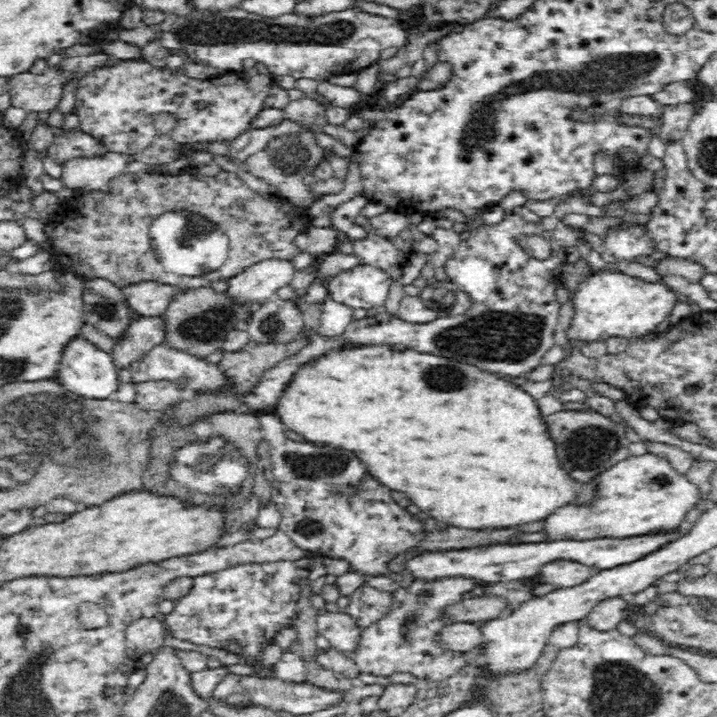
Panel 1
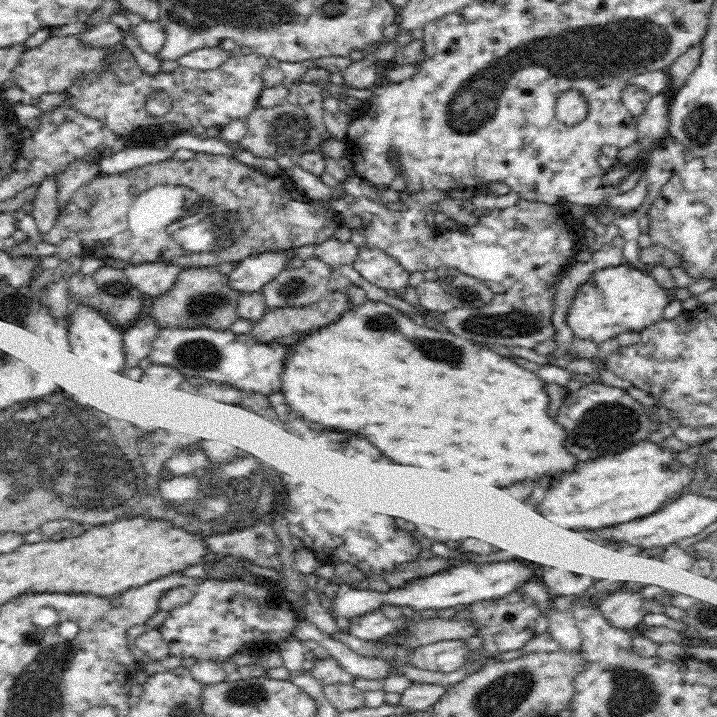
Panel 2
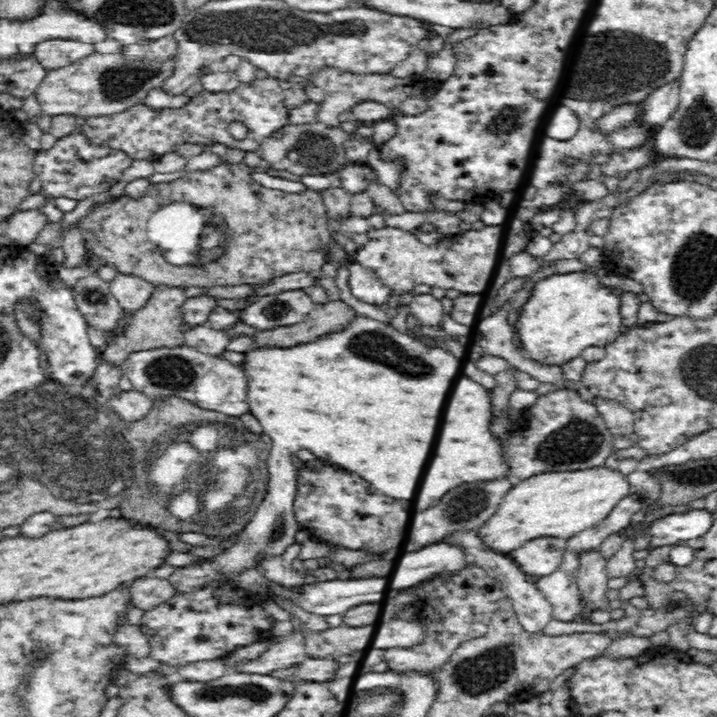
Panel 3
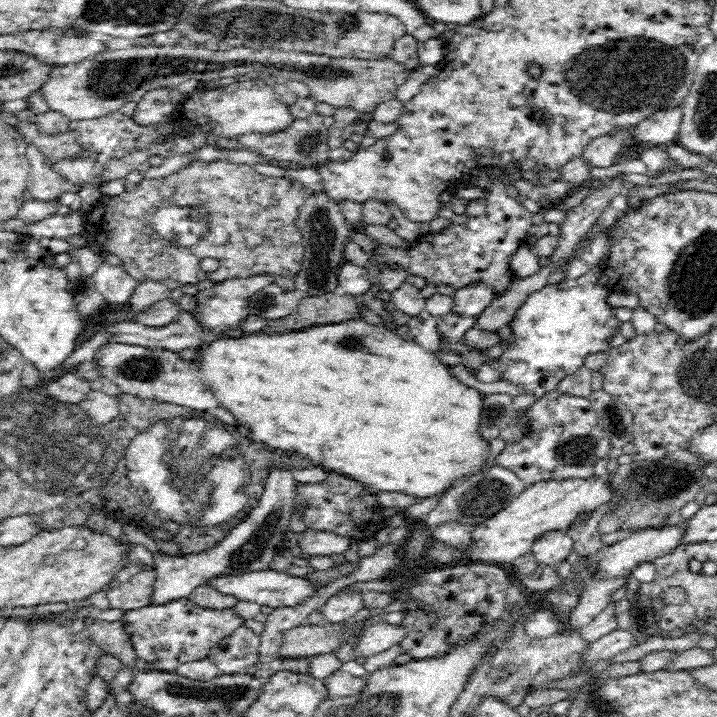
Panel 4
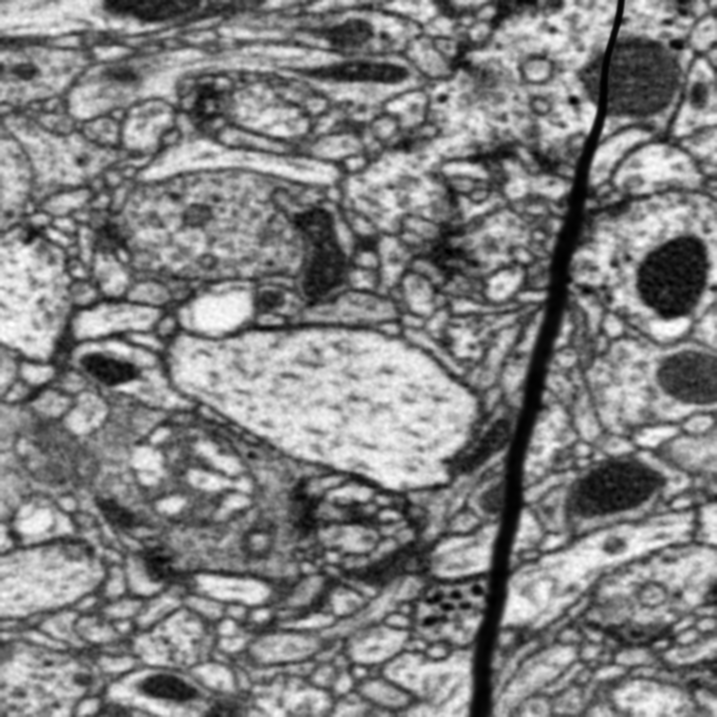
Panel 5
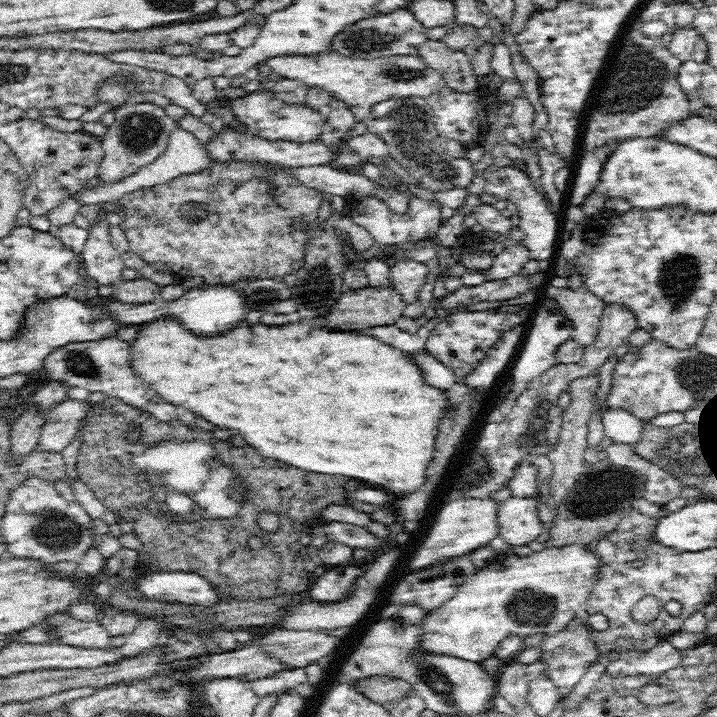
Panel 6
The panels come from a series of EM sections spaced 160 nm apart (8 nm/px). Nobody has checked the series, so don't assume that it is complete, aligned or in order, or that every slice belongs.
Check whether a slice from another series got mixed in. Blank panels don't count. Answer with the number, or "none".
none

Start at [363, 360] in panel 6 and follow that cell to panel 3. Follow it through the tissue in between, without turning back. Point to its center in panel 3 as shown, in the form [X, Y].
[408, 416]

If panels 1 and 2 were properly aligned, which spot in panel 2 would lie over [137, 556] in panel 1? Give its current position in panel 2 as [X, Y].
[149, 566]

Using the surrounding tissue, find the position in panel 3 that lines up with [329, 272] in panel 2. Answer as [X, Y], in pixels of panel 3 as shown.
[318, 297]

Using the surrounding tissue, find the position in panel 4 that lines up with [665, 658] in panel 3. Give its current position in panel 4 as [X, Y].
[677, 662]

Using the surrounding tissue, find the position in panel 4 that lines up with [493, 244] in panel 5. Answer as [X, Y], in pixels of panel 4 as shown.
[474, 241]

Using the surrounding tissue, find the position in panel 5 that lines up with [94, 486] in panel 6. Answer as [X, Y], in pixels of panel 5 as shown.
[93, 484]

